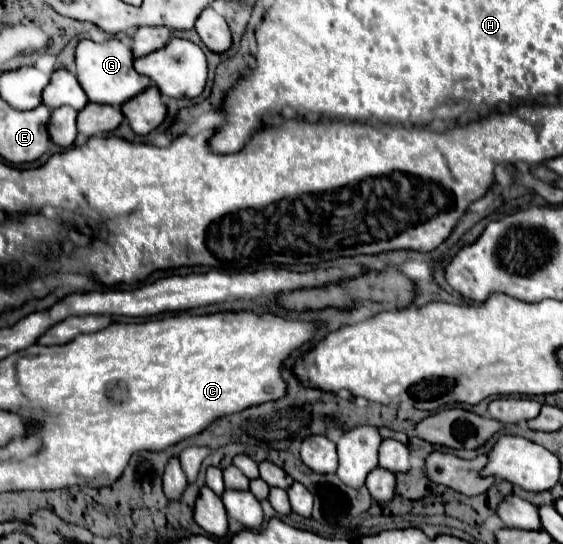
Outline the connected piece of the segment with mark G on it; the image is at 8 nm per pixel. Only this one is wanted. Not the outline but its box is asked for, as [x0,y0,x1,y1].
[77,38,151,106]

